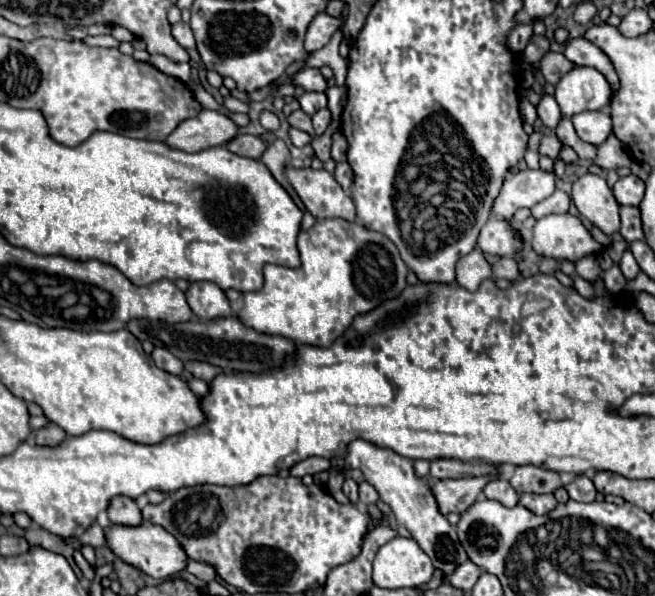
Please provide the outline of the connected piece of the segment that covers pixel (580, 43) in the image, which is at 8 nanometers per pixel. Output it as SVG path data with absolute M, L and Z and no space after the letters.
M583 37L579 39L569 39L567 47L565 47L565 57L579 65L579 67L593 67L599 73L605 75L607 83L611 85L613 95L619 91L619 79L617 73L613 71L613 65L609 65L609 59L605 57L605 53L601 53L601 49L597 49L593 43L585 41Z

